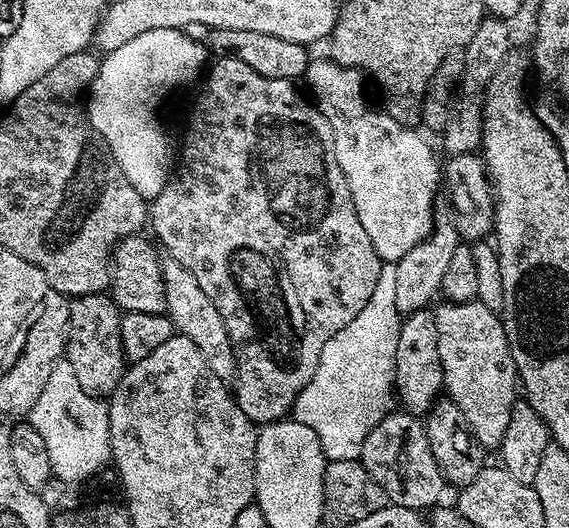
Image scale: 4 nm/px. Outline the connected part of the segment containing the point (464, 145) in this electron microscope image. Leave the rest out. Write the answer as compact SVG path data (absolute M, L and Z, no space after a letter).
M486 16L471 41L463 48L465 58L465 71L461 74L459 82L459 96L455 101L449 124L445 128L446 154L449 157L463 155L464 153L476 154L481 148L481 132L485 126L485 92L495 75L495 71L510 56L511 48L508 43L508 20Z

